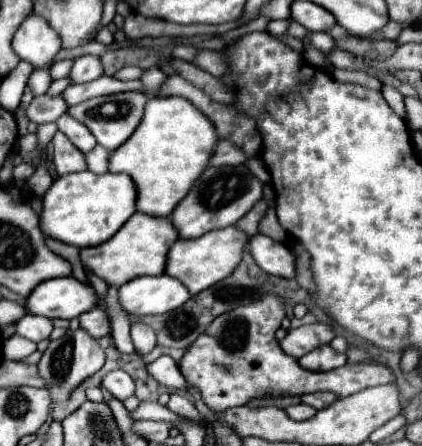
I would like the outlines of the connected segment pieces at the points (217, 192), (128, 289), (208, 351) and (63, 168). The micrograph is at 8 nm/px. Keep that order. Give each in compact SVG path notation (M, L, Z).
M209 166L193 184L191 192L173 210L173 226L181 238L199 238L209 230L235 224L263 198L263 182L257 180L247 166Z
M167 274L139 276L119 288L119 300L127 314L165 314L183 306L191 298L187 286Z
M267 294L253 300L249 306L239 306L215 318L207 332L187 348L187 354L181 360L181 372L187 382L201 390L203 400L211 410L223 412L233 406L243 406L251 398L265 398L269 394L303 396L311 392L333 392L337 398L345 398L359 390L395 380L391 368L379 362L345 364L329 372L307 372L293 356L287 356L281 350L275 338L275 330L281 326L283 318L283 302L275 294Z
M57 132L53 138L53 162L59 176L87 170L85 154L71 144L71 140L65 138L65 134Z

